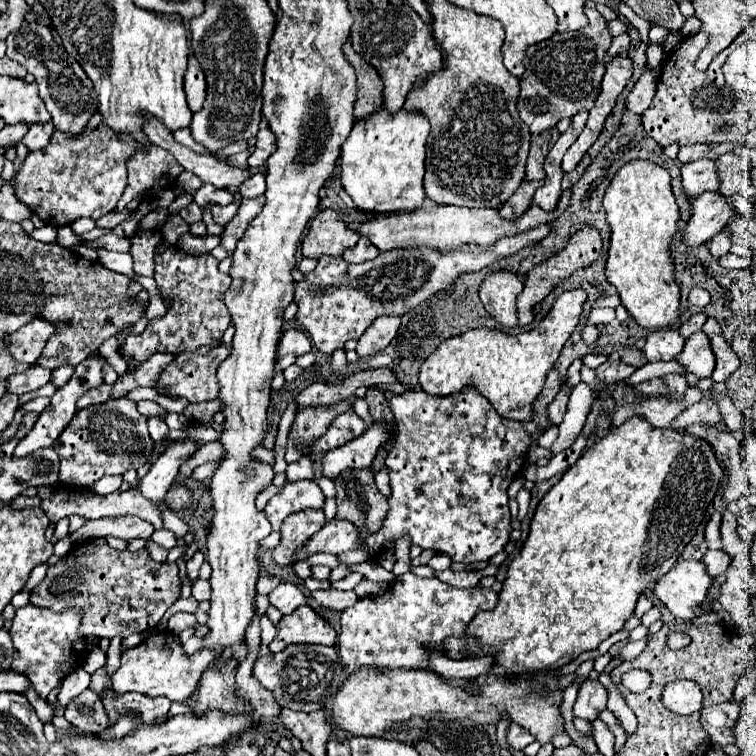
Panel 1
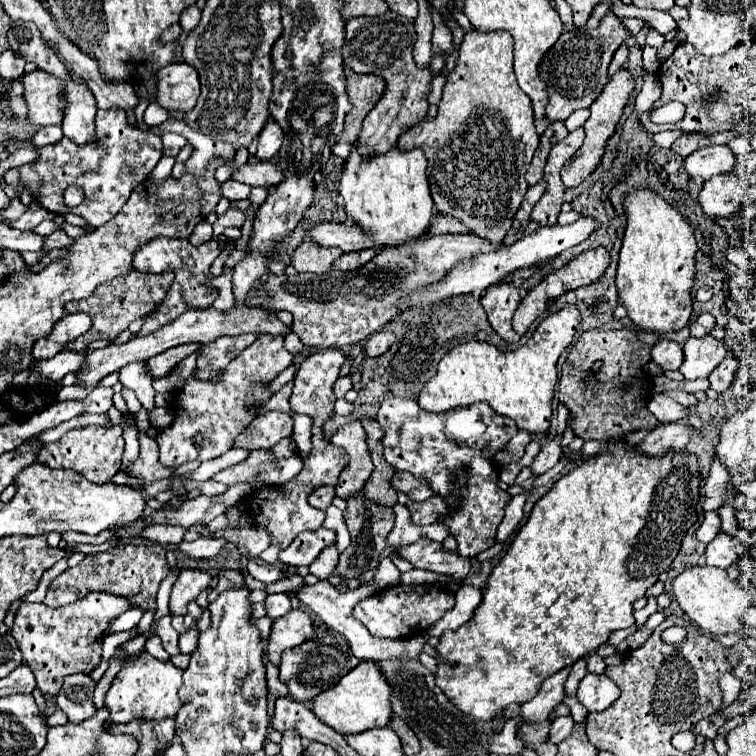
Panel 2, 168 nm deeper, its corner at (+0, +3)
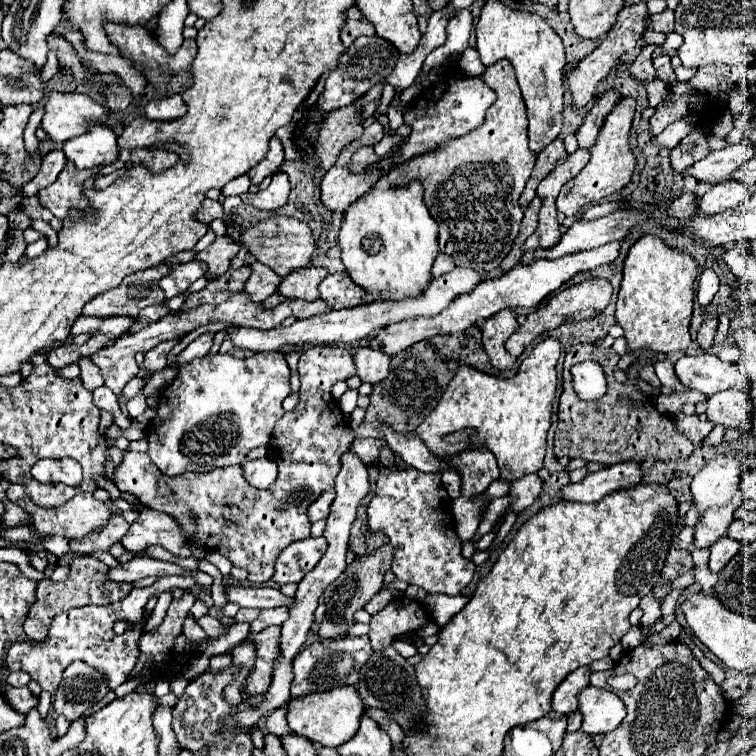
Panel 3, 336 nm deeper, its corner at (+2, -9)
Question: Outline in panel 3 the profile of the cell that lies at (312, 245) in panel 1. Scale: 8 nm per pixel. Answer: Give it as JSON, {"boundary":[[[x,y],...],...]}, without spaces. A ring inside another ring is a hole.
{"boundary":[[[299,268],[283,278],[279,284],[279,294],[287,300],[317,300],[317,286],[327,276],[325,268]]]}

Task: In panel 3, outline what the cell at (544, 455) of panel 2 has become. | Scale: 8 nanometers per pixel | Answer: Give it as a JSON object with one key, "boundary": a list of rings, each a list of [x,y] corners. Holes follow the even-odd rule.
{"boundary":[[[529,474],[529,476],[523,476],[521,480],[515,480],[509,488],[511,502],[509,502],[509,508],[505,512],[519,514],[525,508],[529,508],[537,500],[537,496],[541,492],[541,486],[543,486],[543,482],[537,474]]]}

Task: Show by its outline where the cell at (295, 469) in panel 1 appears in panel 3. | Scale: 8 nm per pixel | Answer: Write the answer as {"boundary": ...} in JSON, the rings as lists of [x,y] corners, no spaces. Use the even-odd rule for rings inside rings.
{"boundary":[[[269,458],[245,462],[241,468],[243,468],[243,478],[255,488],[269,488],[277,478],[277,464],[273,464]]]}

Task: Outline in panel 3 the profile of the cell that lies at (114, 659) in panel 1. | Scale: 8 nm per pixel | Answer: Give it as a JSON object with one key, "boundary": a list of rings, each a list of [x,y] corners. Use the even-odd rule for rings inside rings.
{"boundary":[[[285,706],[277,708],[275,712],[271,712],[269,718],[267,718],[267,730],[269,730],[271,734],[275,734],[275,736],[281,736],[281,734],[285,734],[285,732],[291,732],[285,716],[287,716],[287,708],[285,708]]]}

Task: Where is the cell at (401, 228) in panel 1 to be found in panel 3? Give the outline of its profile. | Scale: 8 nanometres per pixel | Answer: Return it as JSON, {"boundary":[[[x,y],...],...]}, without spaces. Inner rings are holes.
{"boundary":[[[271,216],[267,220],[251,224],[247,230],[239,234],[227,234],[227,236],[237,240],[253,258],[269,266],[281,278],[301,266],[307,266],[309,256],[315,252],[315,240],[313,240],[311,228],[305,222],[299,222],[297,218],[287,218],[287,216]]]}

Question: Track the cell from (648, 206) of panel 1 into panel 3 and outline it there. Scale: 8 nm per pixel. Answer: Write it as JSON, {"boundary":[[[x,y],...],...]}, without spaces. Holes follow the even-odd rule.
{"boundary":[[[641,236],[629,250],[623,268],[621,290],[617,294],[617,324],[623,328],[627,352],[649,350],[659,354],[687,350],[693,282],[697,276],[697,262],[679,250],[665,246],[655,236]]]}

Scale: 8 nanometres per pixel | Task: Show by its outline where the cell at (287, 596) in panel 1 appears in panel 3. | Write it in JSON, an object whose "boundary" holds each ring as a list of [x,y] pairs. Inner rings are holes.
{"boundary":[[[279,606],[279,608],[271,608],[271,610],[261,610],[259,616],[249,624],[251,632],[261,632],[267,626],[281,626],[287,620],[287,606]]]}

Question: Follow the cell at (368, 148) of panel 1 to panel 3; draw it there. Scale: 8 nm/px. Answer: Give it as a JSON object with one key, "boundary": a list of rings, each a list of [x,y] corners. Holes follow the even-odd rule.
{"boundary":[[[409,184],[409,188],[389,188],[389,190],[373,188],[365,196],[361,196],[361,200],[357,200],[357,204],[351,204],[351,208],[345,212],[343,226],[339,232],[339,248],[341,248],[341,262],[349,278],[365,292],[373,294],[377,300],[387,302],[387,300],[419,298],[431,284],[431,266],[439,254],[437,224],[423,204],[421,184]],[[365,238],[371,238],[373,242],[379,244],[377,254],[369,254],[363,248]]]}

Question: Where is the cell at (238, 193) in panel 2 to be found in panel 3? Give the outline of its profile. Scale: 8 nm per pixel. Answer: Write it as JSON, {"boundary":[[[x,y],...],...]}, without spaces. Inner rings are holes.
{"boundary":[[[205,198],[205,200],[203,200],[203,204],[201,204],[201,208],[195,212],[195,220],[205,222],[205,224],[211,224],[211,220],[215,220],[215,218],[225,218],[225,220],[229,222],[229,218],[227,218],[227,216],[225,216],[225,212],[223,212],[221,202]]]}

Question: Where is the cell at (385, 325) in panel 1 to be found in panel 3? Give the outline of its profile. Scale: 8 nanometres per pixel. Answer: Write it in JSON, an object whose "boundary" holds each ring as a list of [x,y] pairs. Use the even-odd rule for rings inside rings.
{"boundary":[[[357,348],[353,362],[361,382],[377,384],[385,380],[385,376],[389,376],[389,356],[385,356],[383,352],[373,352],[371,348]]]}

